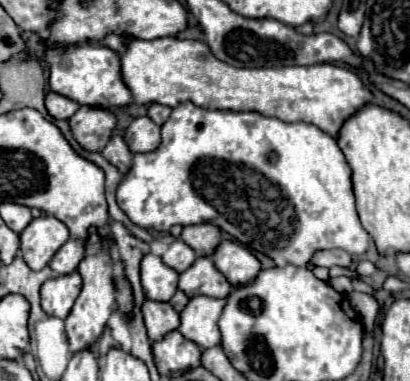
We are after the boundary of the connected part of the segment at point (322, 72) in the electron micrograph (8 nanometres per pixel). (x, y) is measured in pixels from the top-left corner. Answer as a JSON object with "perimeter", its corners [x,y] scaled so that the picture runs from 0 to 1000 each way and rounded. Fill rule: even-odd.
{"perimeter":[[[312,100],[312,131],[298,142],[298,205],[317,231],[332,273],[400,273],[415,283],[468,268],[502,289],[629,294],[693,320],[761,320],[820,362],[834,320],[893,268],[907,247],[878,205],[844,173],[761,168],[683,178],[576,178],[532,157],[507,115],[488,105]]]}

